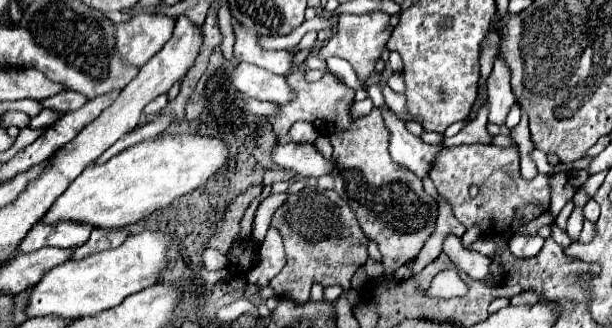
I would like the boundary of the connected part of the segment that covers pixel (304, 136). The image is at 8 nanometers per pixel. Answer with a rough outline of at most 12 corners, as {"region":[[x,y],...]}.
{"region":[[298,121],[290,127],[290,139],[314,143],[318,131],[312,123]]}

